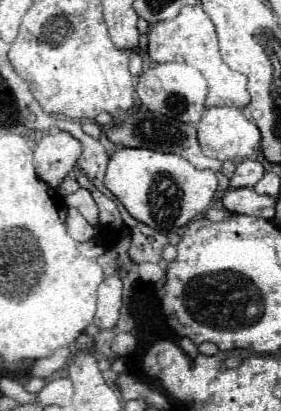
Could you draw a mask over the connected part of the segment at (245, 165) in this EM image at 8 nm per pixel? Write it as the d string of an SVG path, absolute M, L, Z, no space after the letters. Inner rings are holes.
M245 159L245 161L237 163L237 169L231 177L231 187L253 187L263 177L263 173L265 173L265 169L259 161Z

